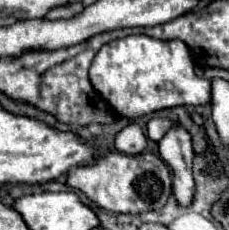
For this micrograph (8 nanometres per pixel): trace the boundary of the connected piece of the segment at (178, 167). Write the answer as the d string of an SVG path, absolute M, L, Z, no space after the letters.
M175 123L159 141L159 153L161 159L171 167L173 171L173 193L181 205L189 205L193 199L193 145L191 135L181 123Z

